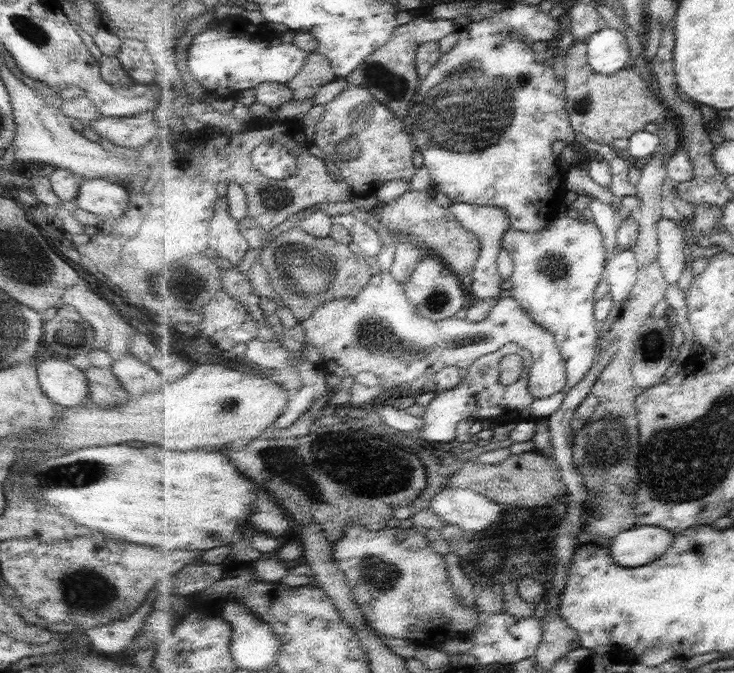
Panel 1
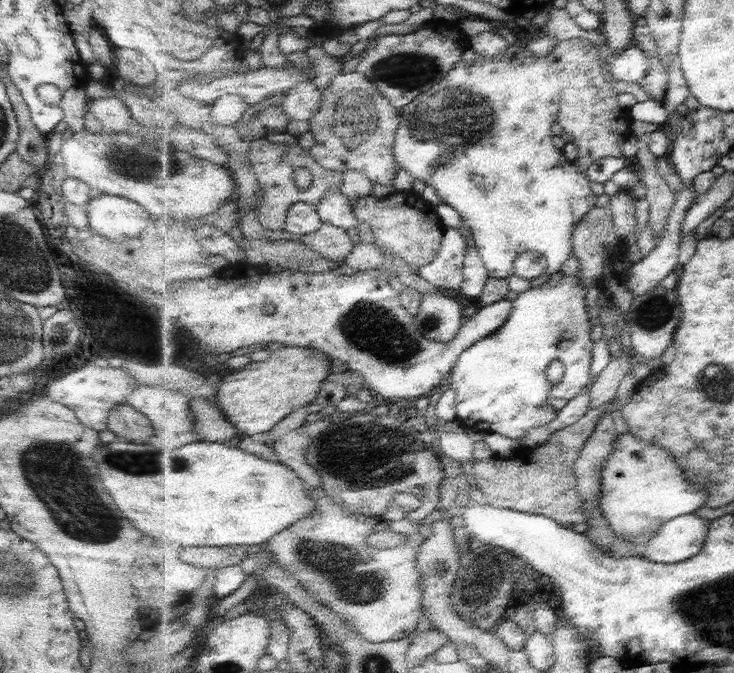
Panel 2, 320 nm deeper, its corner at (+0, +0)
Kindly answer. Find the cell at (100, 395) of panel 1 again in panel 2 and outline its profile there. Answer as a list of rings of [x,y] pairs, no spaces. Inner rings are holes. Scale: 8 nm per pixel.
[[[117,406],[109,411],[106,418],[106,429],[119,436],[117,440],[130,441],[135,444],[150,443],[149,436],[158,436],[151,430],[153,426],[148,418],[141,416],[129,406]]]

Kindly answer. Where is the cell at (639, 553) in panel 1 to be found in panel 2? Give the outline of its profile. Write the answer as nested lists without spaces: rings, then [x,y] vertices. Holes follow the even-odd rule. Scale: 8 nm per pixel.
[[[686,514],[666,522],[647,544],[636,550],[653,562],[677,564],[697,556],[708,540],[710,521]]]

